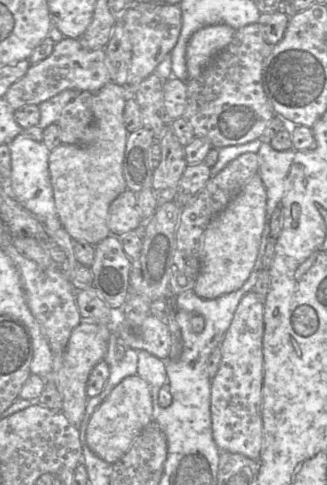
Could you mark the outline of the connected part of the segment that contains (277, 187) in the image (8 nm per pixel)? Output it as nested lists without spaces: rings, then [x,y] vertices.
[[[262,140],[257,152],[259,161],[258,174],[261,177],[267,193],[265,220],[270,227],[270,218],[277,207],[281,207],[281,197],[284,191],[285,180],[294,160],[295,151],[276,151],[270,143]]]

